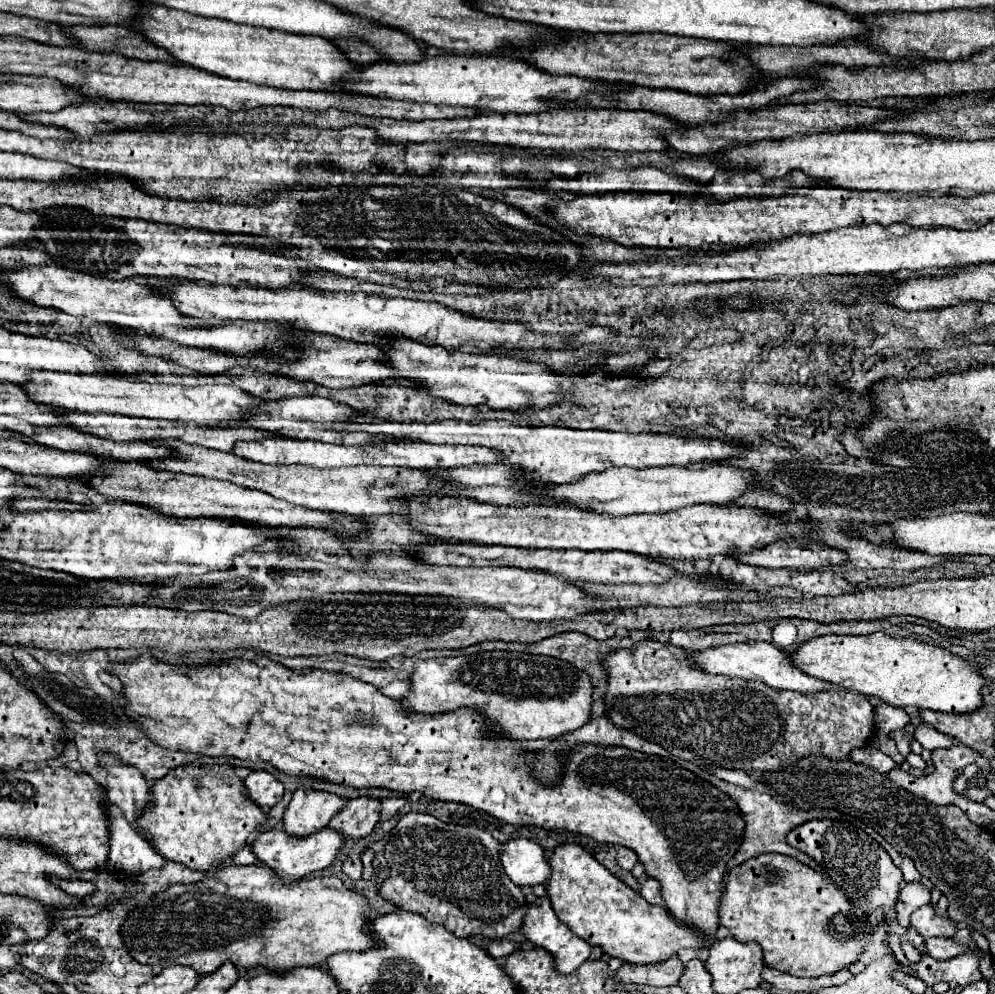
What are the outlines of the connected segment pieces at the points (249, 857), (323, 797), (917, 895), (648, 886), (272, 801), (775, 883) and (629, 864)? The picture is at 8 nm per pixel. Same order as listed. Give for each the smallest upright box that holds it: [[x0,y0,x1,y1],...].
[[233,846,261,864],[283,786,345,836],[895,882,929,928],[639,878,663,904],[245,770,283,808],[719,854,869,978],[617,848,637,870]]

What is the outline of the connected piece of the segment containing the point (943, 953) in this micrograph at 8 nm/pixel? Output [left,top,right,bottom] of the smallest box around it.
[925,936,969,960]

